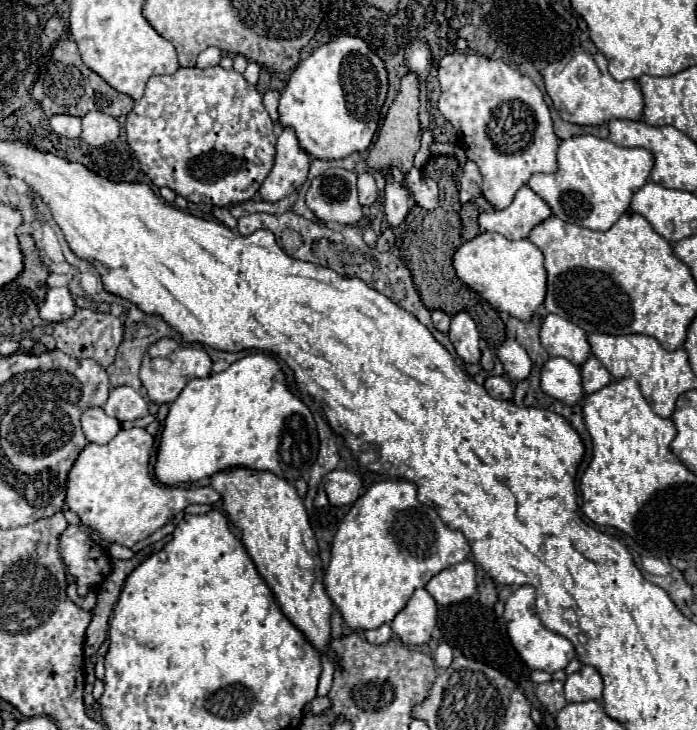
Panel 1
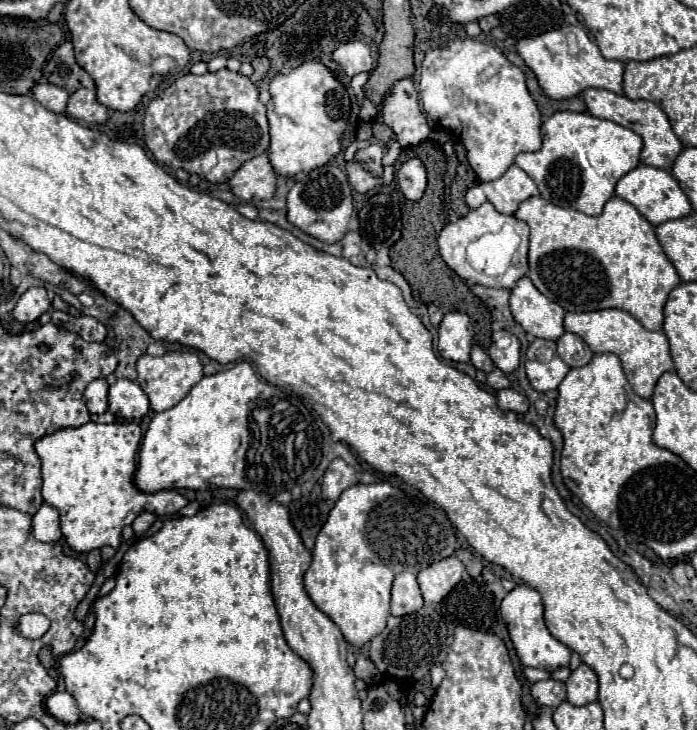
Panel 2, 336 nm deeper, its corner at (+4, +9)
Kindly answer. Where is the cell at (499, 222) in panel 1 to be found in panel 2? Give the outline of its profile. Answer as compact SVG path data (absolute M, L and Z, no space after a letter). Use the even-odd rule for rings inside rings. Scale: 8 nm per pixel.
M512 164L502 178L472 186L466 192L466 204L470 208L478 208L488 200L490 204L494 204L498 212L512 216L524 200L538 194L540 190L534 184L534 180L516 164Z

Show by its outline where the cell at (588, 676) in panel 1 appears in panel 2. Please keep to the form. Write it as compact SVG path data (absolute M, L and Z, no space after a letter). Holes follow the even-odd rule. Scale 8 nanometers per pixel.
M584 662L572 670L570 678L566 680L566 700L574 706L584 706L598 698L598 676L590 666Z

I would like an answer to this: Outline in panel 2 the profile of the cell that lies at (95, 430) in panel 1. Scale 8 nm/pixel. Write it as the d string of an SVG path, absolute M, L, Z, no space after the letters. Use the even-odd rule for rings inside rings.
M100 378L90 382L84 392L84 402L90 414L104 414L108 410L108 380Z

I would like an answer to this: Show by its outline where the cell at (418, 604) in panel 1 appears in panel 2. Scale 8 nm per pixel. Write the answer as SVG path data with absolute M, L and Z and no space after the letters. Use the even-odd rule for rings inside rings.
M400 572L392 586L392 616L406 616L422 608L422 592L416 576L410 572Z

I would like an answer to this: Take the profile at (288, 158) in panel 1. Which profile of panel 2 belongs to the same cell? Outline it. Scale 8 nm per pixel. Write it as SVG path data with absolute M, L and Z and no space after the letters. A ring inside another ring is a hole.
M268 152L248 160L228 184L242 200L270 200L276 194L276 172L270 164Z

